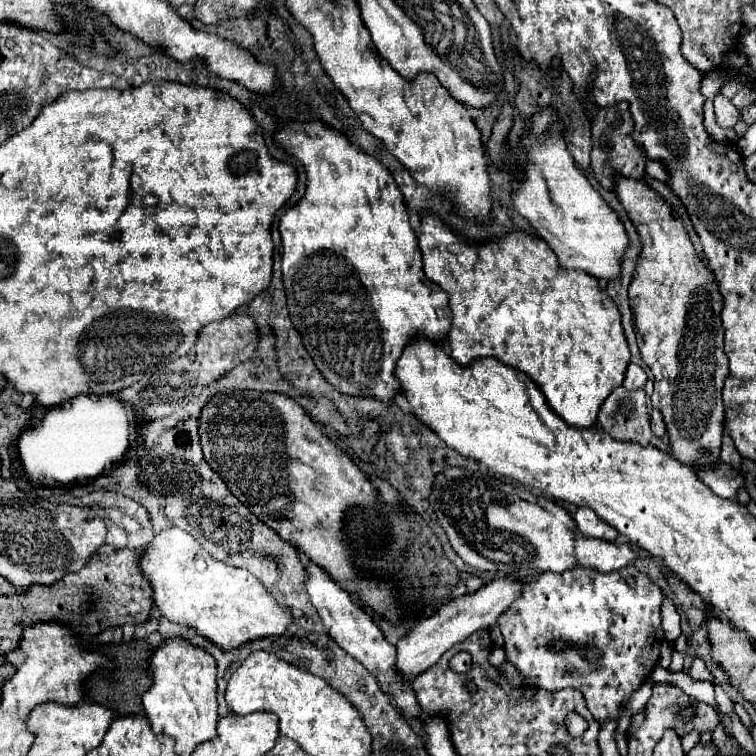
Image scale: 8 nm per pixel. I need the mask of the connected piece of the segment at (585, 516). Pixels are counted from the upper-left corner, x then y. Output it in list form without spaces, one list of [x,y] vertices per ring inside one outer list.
[[[579,507],[577,513],[573,515],[577,529],[585,535],[585,537],[595,537],[595,539],[605,539],[605,541],[615,541],[617,539],[617,531],[607,525],[603,519],[599,519],[595,515],[593,509],[589,507]]]

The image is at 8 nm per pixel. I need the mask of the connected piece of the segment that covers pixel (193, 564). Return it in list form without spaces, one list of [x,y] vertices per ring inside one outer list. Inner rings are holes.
[[[179,527],[163,529],[141,551],[139,569],[151,583],[155,607],[173,623],[195,627],[197,633],[221,649],[235,649],[245,641],[281,635],[291,621],[289,609],[277,605],[267,589],[249,573],[211,557]]]

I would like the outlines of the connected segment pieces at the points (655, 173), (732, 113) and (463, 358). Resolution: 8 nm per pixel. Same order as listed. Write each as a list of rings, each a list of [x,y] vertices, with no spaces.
[[[649,161],[645,171],[647,171],[647,175],[651,175],[659,181],[669,181],[669,169],[661,161]]]
[[[717,93],[717,97],[715,97],[715,117],[717,117],[717,125],[733,127],[739,119],[739,109],[735,109],[735,105],[727,97]]]
[[[425,211],[421,215],[421,227],[419,227],[419,249],[423,253],[423,271],[425,275],[437,283],[441,289],[447,291],[449,295],[449,307],[451,307],[451,313],[453,313],[453,325],[445,337],[445,343],[451,351],[451,357],[461,363],[461,365],[469,365],[473,359],[477,357],[495,357],[499,359],[501,363],[509,365],[509,367],[515,367],[523,373],[527,373],[539,387],[541,391],[545,393],[545,399],[549,403],[549,407],[561,417],[565,419],[569,425],[573,427],[591,427],[595,425],[597,421],[597,411],[601,407],[601,403],[605,401],[605,397],[611,393],[611,389],[619,387],[623,377],[625,377],[625,369],[627,369],[627,363],[629,363],[629,347],[627,347],[627,341],[625,341],[625,335],[623,335],[623,327],[621,327],[621,315],[619,315],[619,309],[617,305],[613,303],[613,299],[601,289],[599,281],[595,277],[591,277],[589,273],[583,273],[583,271],[571,271],[571,269],[561,269],[557,265],[557,257],[555,253],[547,247],[547,243],[533,231],[509,231],[501,237],[493,237],[493,239],[487,239],[487,241],[481,241],[481,243],[475,243],[475,241],[469,241],[465,239],[463,235],[459,235],[455,229],[451,229],[447,223],[443,223],[435,213],[429,213]]]

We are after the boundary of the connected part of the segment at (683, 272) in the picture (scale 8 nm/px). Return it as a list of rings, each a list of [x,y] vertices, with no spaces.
[[[617,177],[617,189],[613,189],[613,193],[623,203],[643,245],[633,281],[629,285],[629,305],[633,311],[633,327],[641,357],[655,379],[651,403],[661,411],[665,419],[673,457],[685,465],[693,465],[699,461],[697,451],[701,447],[711,449],[715,455],[721,447],[721,431],[725,419],[721,389],[729,373],[727,357],[723,353],[723,325],[719,317],[723,307],[721,293],[717,289],[717,281],[713,281],[713,271],[697,257],[695,247],[681,221],[675,217],[671,205],[655,189],[651,189],[645,179],[633,181],[631,177]]]

